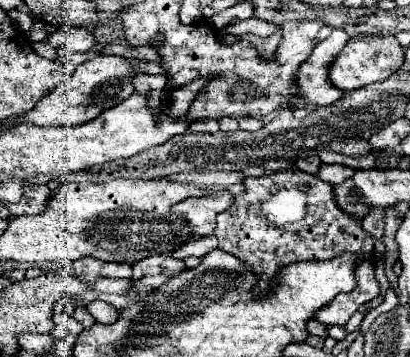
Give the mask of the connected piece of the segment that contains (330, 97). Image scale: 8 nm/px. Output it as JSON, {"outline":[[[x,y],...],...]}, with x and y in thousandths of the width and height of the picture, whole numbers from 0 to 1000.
{"outline":[[[815,81],[795,115],[766,132],[756,165],[732,188],[727,204],[727,249],[737,261],[737,283],[766,294],[810,294],[839,272],[839,261],[810,238],[800,199],[805,171],[839,137],[844,115],[844,87]]]}

